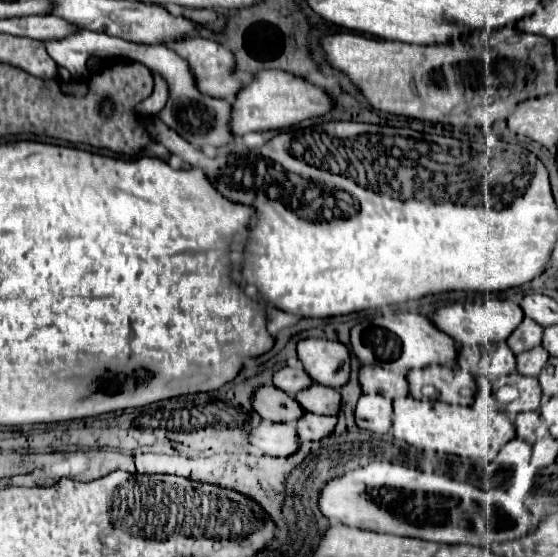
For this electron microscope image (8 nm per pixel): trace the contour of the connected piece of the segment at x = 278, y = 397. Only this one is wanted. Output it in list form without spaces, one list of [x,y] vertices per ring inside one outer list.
[[[275,386],[259,388],[253,398],[253,408],[263,420],[271,422],[297,422],[297,418],[305,416],[299,402]]]

